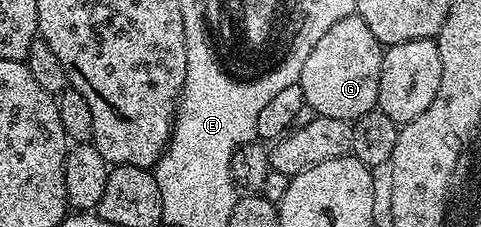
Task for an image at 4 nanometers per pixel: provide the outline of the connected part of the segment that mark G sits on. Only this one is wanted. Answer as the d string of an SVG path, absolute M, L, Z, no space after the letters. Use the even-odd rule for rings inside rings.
M357 16L333 24L301 68L298 85L305 96L307 105L318 116L354 120L362 114L376 109L379 100L379 81L383 63L384 45L369 32L369 24Z

